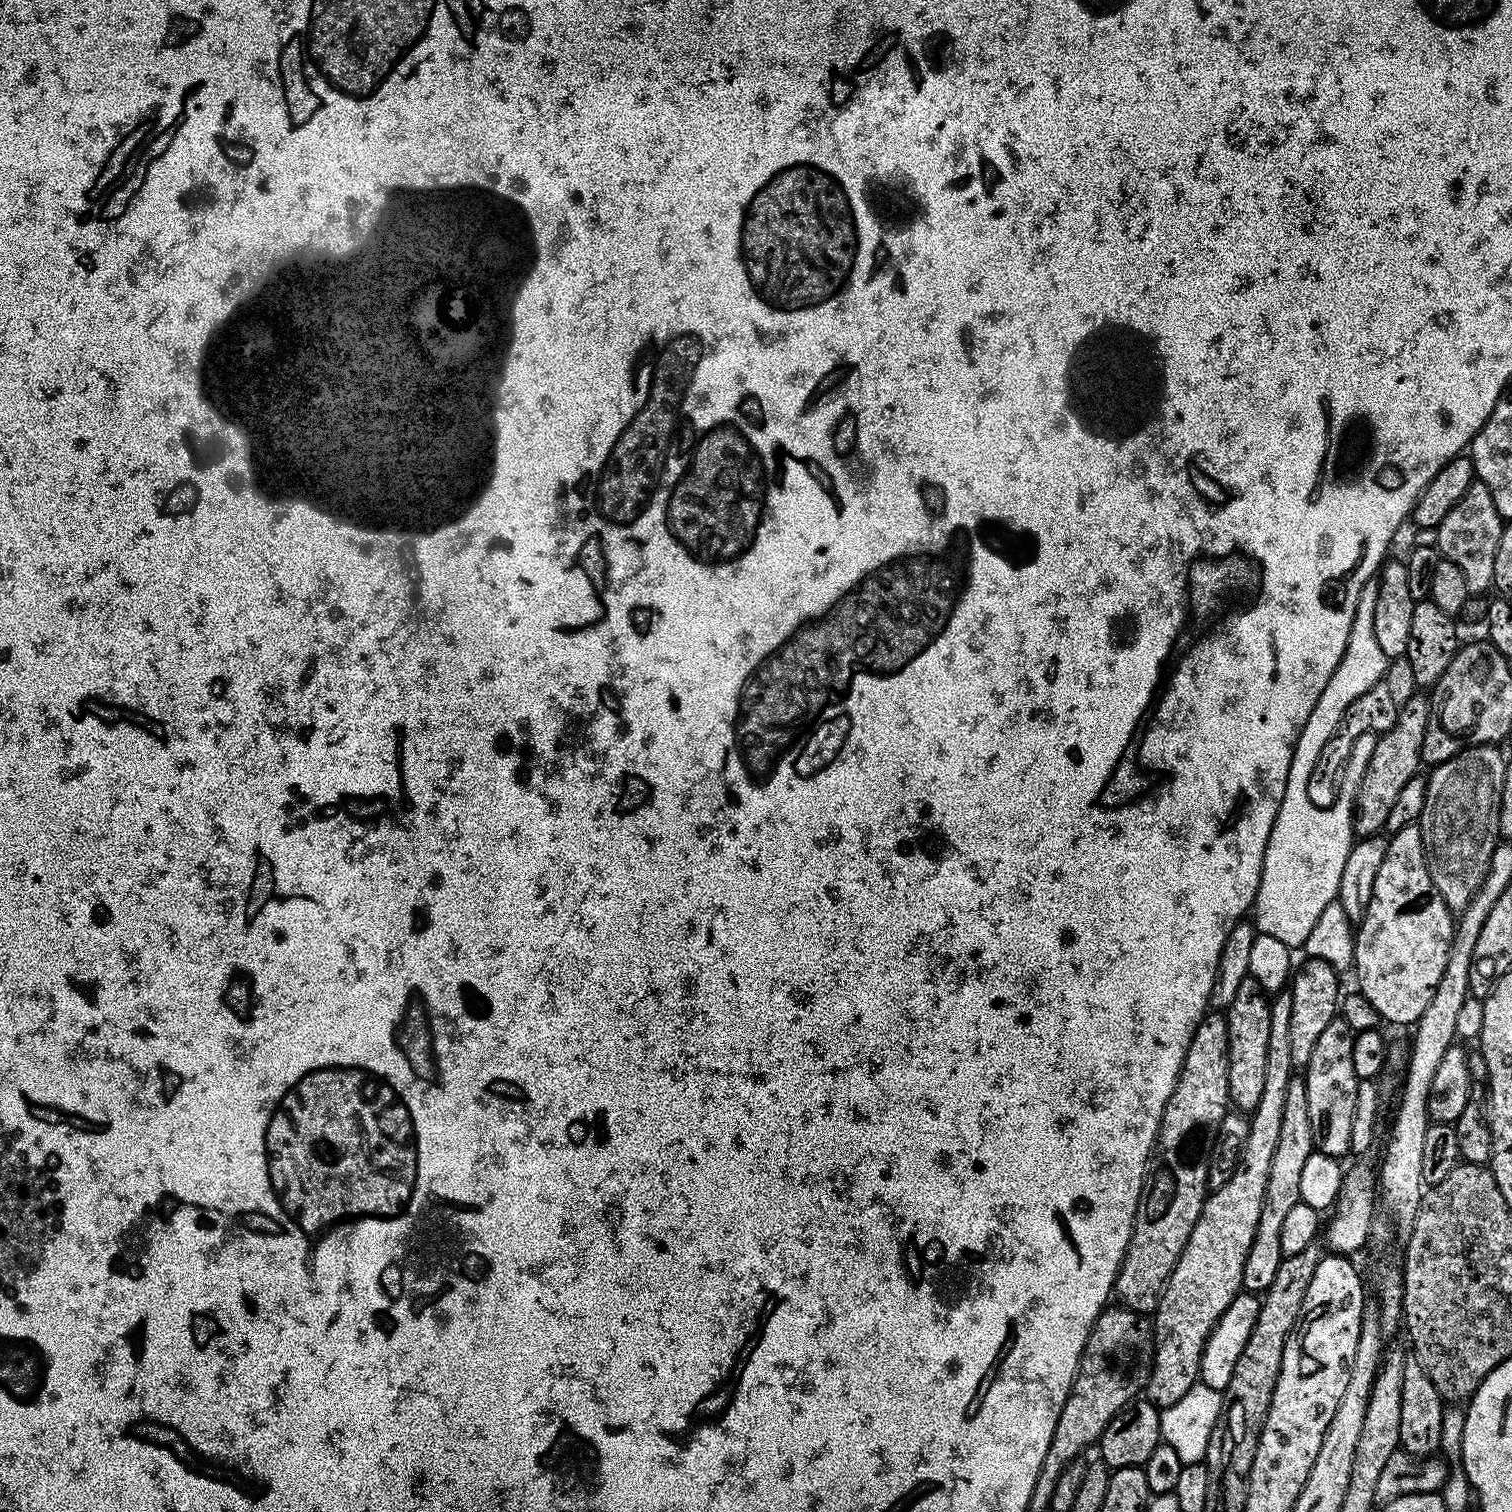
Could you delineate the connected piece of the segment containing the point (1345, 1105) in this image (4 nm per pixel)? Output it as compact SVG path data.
M1337 1016L1322 1030L1304 1065L1313 1149L1337 1160L1351 1151L1350 1131L1359 1084L1354 1071L1354 1036L1344 1017Z

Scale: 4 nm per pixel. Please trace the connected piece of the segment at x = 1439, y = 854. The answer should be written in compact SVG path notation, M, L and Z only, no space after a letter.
M1473 746L1463 748L1454 758L1435 765L1427 773L1426 806L1422 806L1419 818L1420 833L1424 843L1424 857L1430 870L1435 892L1444 901L1449 912L1459 914L1466 910L1470 898L1482 886L1486 870L1496 845L1501 843L1500 811L1502 810L1502 782L1506 757L1496 746Z

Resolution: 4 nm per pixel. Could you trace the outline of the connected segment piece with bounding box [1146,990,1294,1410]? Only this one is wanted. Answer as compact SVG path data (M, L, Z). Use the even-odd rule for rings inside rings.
M1285 990L1282 992L1275 993L1275 995L1273 995L1270 1000L1270 1043L1268 1044L1268 1049L1266 1050L1266 1079L1265 1079L1266 1087L1262 1089L1262 1098L1258 1102L1258 1106L1250 1114L1250 1121L1248 1123L1248 1141L1246 1142L1246 1146L1244 1147L1244 1152L1243 1154L1240 1155L1240 1161L1236 1163L1236 1173L1230 1178L1230 1182L1226 1182L1226 1186L1218 1186L1217 1188L1213 1188L1211 1189L1211 1191L1209 1191L1204 1201L1204 1205L1202 1206L1202 1214L1198 1214L1198 1222L1194 1222L1194 1230L1190 1230L1190 1238L1186 1242L1186 1246L1182 1250L1182 1254L1178 1258L1178 1262L1174 1266L1174 1270L1170 1274L1170 1278L1168 1279L1168 1284L1166 1287L1164 1287L1163 1294L1160 1295L1160 1301L1158 1302L1158 1306L1156 1307L1156 1311L1154 1313L1154 1319L1152 1320L1152 1337L1154 1338L1154 1342L1156 1343L1156 1349L1154 1350L1154 1358L1152 1359L1152 1373L1150 1374L1150 1378L1148 1379L1148 1387L1146 1389L1146 1398L1148 1401L1156 1405L1156 1407L1161 1410L1168 1408L1170 1406L1173 1406L1173 1404L1178 1402L1180 1398L1185 1397L1186 1392L1190 1390L1191 1387L1197 1384L1200 1378L1200 1363L1202 1362L1202 1354L1204 1353L1204 1347L1206 1346L1206 1342L1208 1341L1208 1336L1214 1330L1214 1326L1218 1322L1218 1318L1222 1318L1222 1314L1226 1314L1226 1308L1230 1306L1230 1302L1234 1302L1234 1298L1236 1297L1236 1295L1238 1295L1238 1293L1242 1291L1242 1266L1246 1266L1246 1254L1250 1254L1250 1242L1254 1242L1254 1234L1258 1230L1258 1218L1262 1218L1262 1202L1266 1198L1266 1178L1270 1178L1270 1162L1274 1158L1274 1150L1278 1146L1278 1134L1282 1130L1282 1110L1284 1110L1286 1107L1286 1090L1289 1089L1290 1082L1292 1081L1292 1079L1294 1079L1294 1072L1292 1072L1294 1071L1294 1065L1292 1063L1292 1051L1290 1050L1290 1014L1291 1013L1292 1013L1291 991Z

